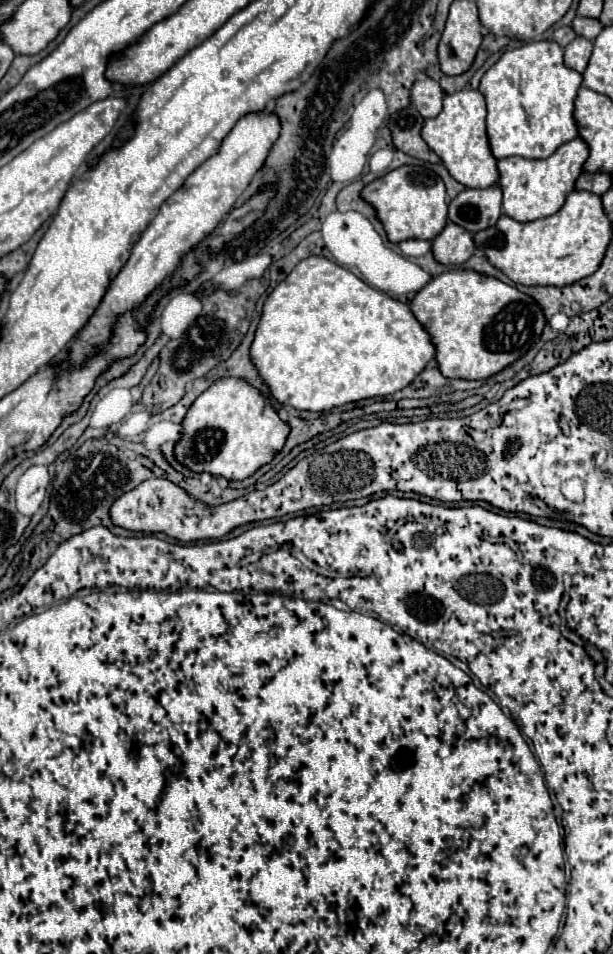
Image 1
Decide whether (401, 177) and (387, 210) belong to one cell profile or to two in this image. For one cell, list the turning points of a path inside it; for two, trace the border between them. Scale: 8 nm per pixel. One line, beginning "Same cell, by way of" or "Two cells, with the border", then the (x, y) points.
Same cell, by way of (404, 188)

